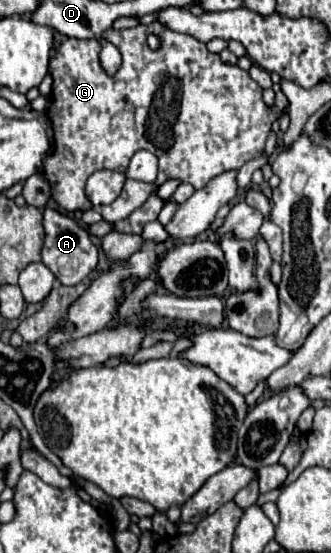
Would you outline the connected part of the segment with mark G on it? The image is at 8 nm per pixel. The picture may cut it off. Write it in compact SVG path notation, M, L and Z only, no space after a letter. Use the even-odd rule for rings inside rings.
M160 22L126 30L110 28L102 34L102 38L112 42L122 54L122 64L114 76L106 74L100 64L102 46L98 40L68 38L60 44L50 60L54 86L52 102L46 114L52 120L56 148L54 154L44 160L44 168L46 180L52 186L52 198L58 202L60 208L68 212L86 212L90 208L88 198L84 198L84 184L88 176L96 170L126 172L132 156L138 150L148 150L158 158L156 184L126 180L120 198L116 198L116 202L110 206L102 206L102 216L108 222L128 218L138 206L142 206L142 202L146 202L156 186L164 184L170 178L178 178L180 182L188 182L194 188L202 188L218 174L238 170L242 164L264 152L266 138L272 132L272 124L280 116L280 112L264 104L262 88L248 76L248 72L238 66L220 62L218 54L208 52L204 42L190 38L190 34L178 34ZM148 34L158 34L162 38L160 50L154 52L148 48Z

